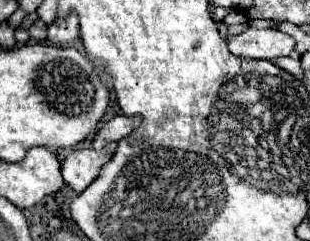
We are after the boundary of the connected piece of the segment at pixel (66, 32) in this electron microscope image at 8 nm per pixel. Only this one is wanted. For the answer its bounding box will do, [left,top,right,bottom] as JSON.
[47,17,79,47]

